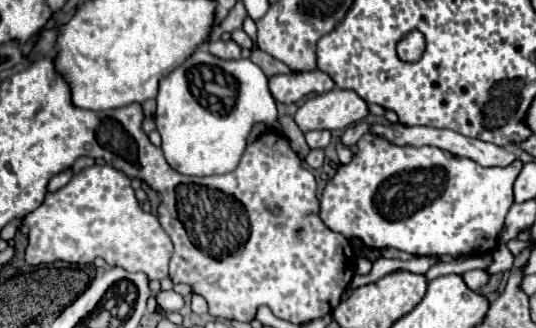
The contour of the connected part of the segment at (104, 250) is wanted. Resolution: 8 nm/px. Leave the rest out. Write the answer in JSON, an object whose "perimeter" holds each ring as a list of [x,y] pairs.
{"perimeter":[[[91,166],[81,170],[71,178],[67,186],[53,194],[47,194],[45,202],[23,218],[23,224],[29,226],[25,260],[31,266],[55,260],[63,260],[69,264],[91,264],[95,258],[103,258],[109,266],[119,266],[127,272],[141,270],[149,276],[149,280],[163,280],[167,276],[169,258],[173,254],[171,238],[161,228],[159,218],[139,206],[131,188],[131,178],[121,170],[115,170],[113,166]]]}

